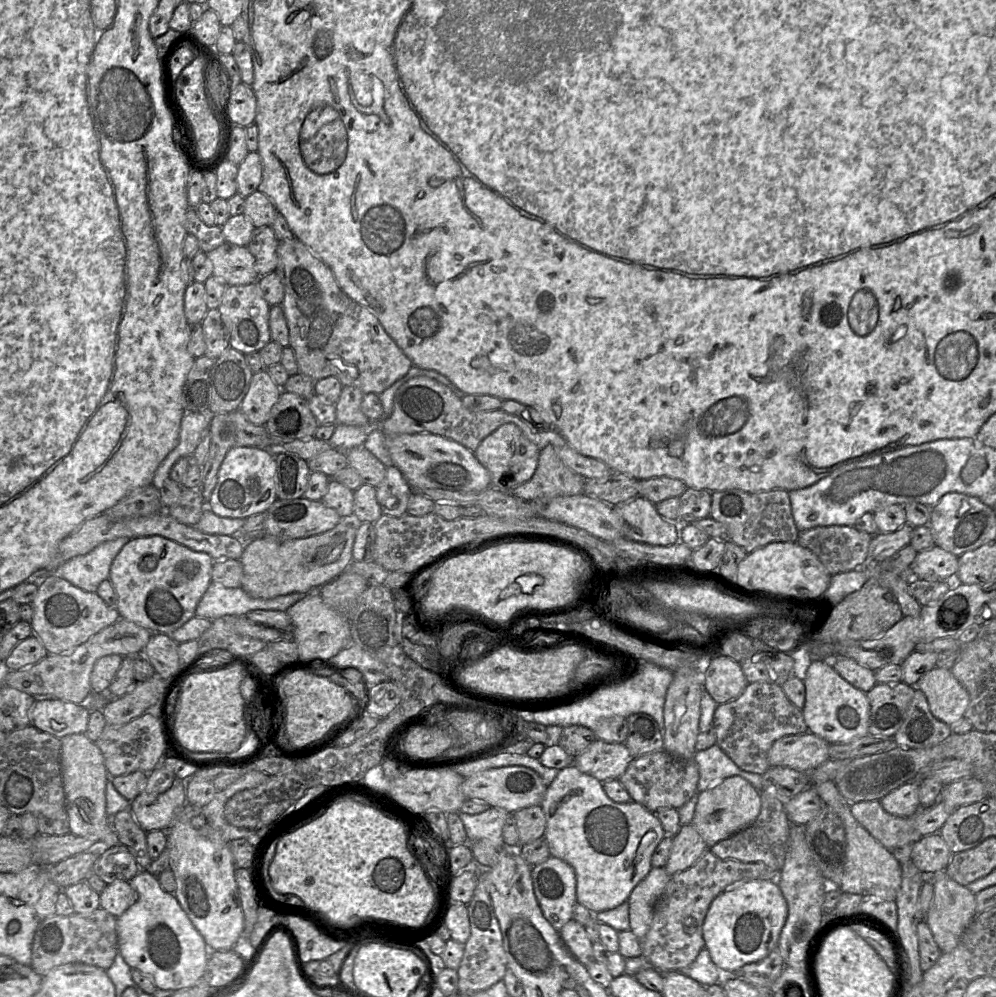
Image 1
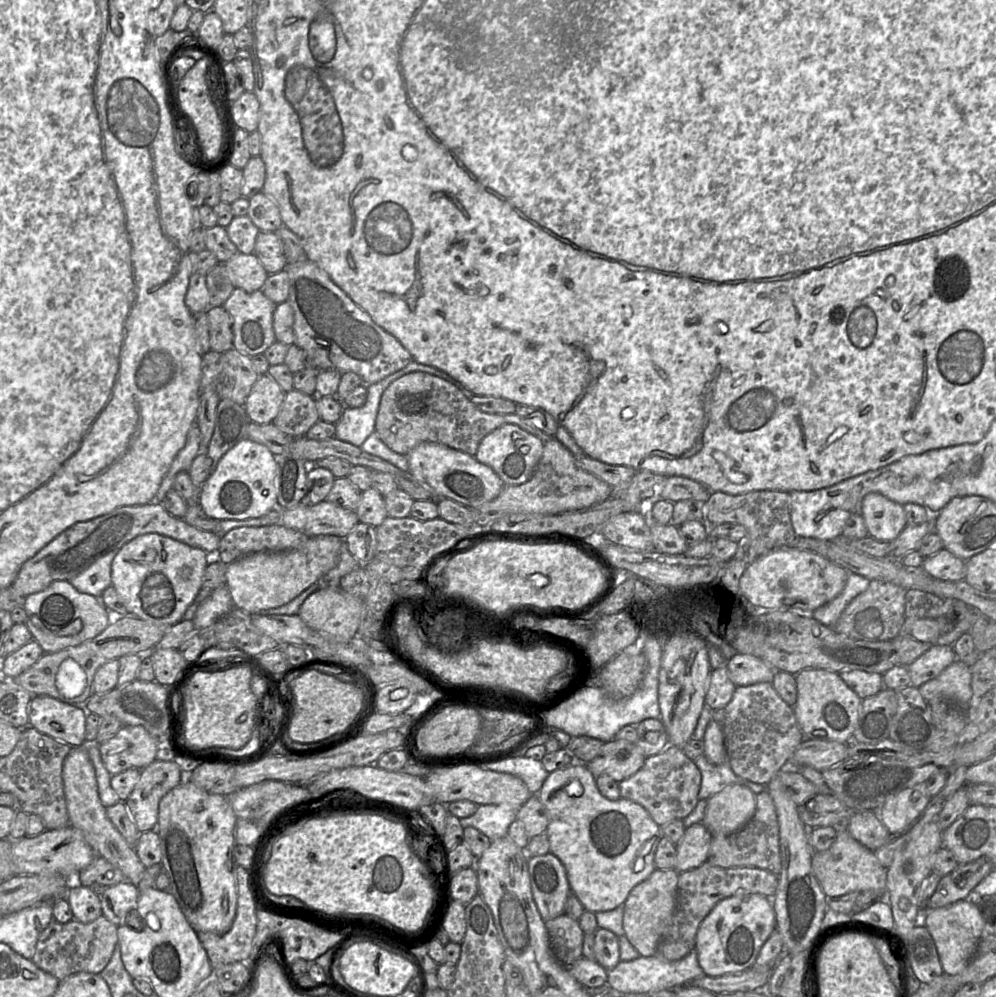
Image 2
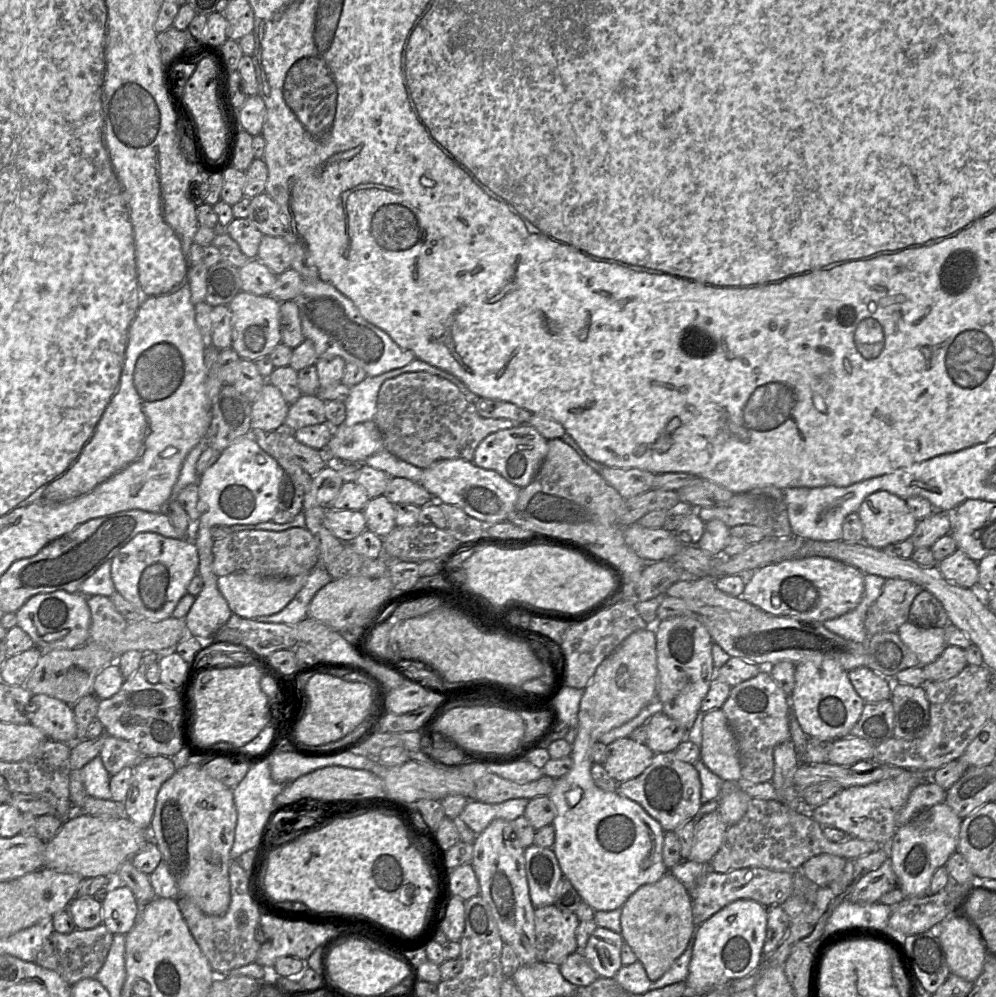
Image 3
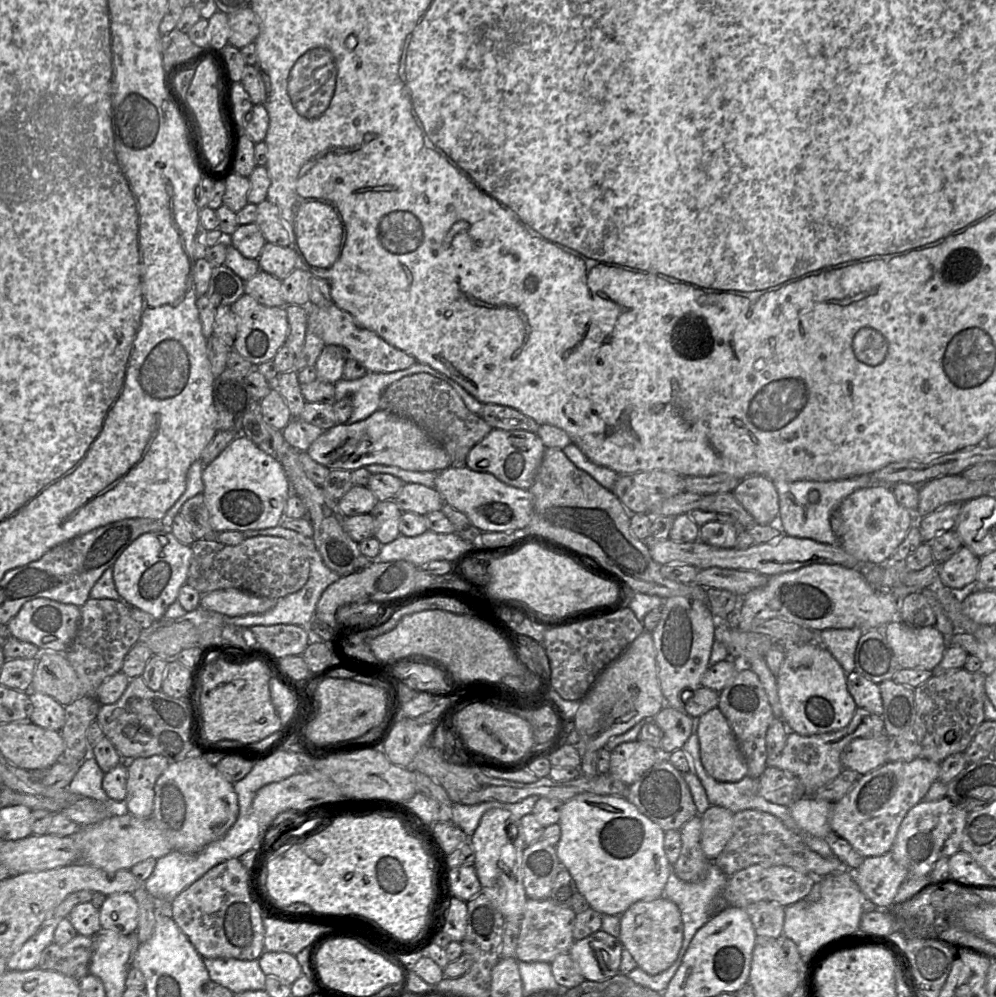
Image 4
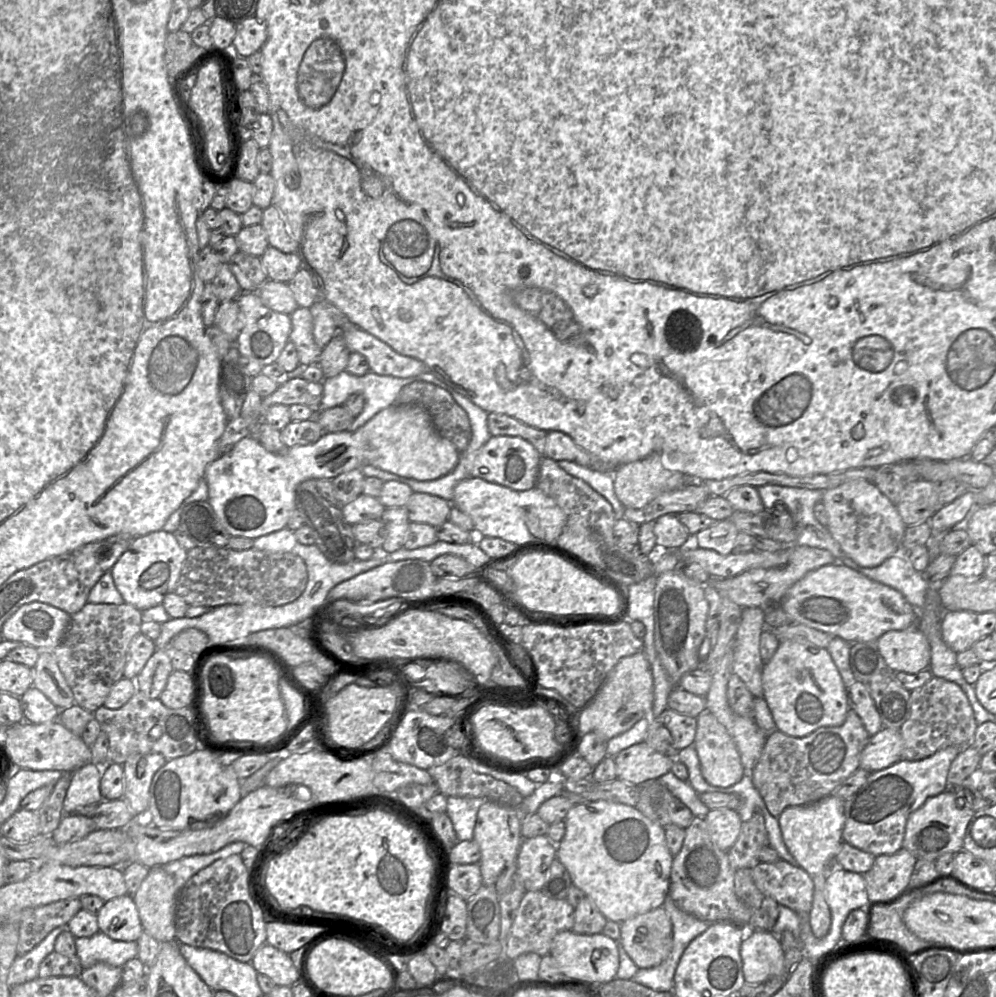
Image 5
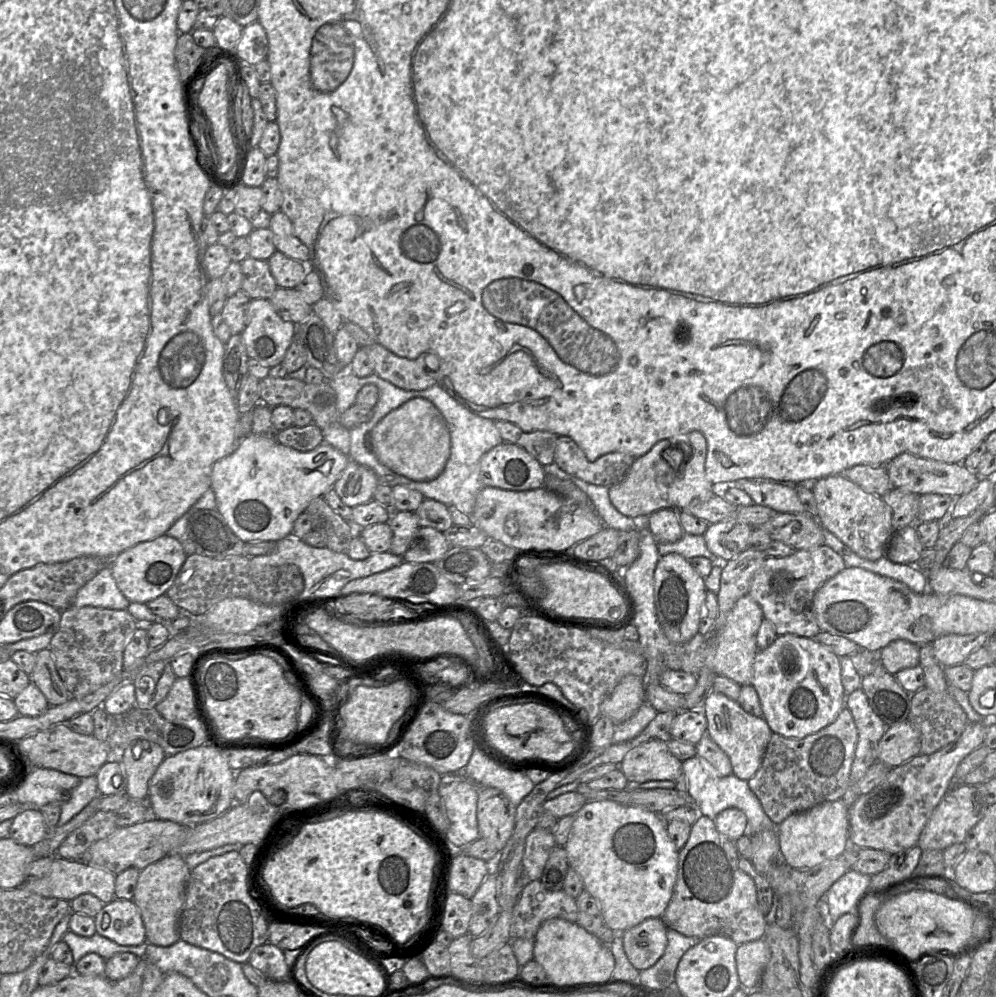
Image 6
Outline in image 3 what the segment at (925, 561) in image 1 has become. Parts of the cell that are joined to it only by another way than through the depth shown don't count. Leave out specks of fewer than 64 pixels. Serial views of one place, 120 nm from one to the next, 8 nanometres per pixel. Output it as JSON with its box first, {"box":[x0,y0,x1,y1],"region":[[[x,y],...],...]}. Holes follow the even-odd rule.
{"box":[936,548,978,588],"region":[[[959,548],[950,556],[937,562],[936,567],[948,581],[963,588],[977,588],[978,562]]]}

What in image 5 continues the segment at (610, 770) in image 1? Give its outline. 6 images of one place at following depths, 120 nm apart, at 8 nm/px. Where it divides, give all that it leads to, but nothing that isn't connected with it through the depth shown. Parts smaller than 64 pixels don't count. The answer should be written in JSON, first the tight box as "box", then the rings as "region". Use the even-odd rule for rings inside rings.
{"box":[614,741,673,785],"region":[[[644,741],[622,750],[614,757],[614,762],[618,779],[627,784],[638,785],[672,772],[673,759]]]}

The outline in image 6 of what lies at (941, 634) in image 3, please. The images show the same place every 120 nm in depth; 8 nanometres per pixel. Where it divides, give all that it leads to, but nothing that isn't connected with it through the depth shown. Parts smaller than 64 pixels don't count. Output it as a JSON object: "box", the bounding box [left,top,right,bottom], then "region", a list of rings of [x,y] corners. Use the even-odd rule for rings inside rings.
{"box":[878,640,919,675],"region":[[[907,640],[892,641],[878,654],[883,668],[893,675],[919,665],[919,646]]]}

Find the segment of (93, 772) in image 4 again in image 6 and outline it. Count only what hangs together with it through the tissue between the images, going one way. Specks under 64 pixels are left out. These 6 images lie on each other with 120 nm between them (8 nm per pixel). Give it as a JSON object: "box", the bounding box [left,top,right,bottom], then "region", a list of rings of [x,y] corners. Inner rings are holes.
{"box":[57,775,98,826],"region":[[[96,775],[81,778],[80,783],[71,791],[70,796],[61,804],[61,815],[57,826],[63,826],[69,822],[98,795]]]}

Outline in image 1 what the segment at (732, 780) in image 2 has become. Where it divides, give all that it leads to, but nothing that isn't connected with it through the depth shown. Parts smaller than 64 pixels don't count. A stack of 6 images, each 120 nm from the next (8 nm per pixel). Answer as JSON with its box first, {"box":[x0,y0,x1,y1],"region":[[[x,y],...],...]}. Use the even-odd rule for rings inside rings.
{"box":[693,744,763,793],"region":[[[716,744],[706,750],[696,751],[693,759],[699,768],[698,793],[732,776],[740,776],[759,792],[763,791],[762,776],[740,769]]]}

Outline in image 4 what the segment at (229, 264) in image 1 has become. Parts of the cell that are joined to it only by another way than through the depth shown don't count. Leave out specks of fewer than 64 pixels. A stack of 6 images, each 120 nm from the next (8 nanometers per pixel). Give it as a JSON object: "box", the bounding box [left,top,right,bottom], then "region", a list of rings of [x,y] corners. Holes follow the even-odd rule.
{"box":[245,270,287,307],"region":[[[262,270],[245,281],[245,294],[268,307],[285,307],[287,305],[282,281]]]}

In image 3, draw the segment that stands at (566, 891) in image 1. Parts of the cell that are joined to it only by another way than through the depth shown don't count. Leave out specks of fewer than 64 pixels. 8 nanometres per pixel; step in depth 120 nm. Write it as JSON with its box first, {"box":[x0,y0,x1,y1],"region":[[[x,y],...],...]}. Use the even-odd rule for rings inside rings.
{"box":[525,845,563,908],"region":[[[531,845],[525,849],[525,872],[534,908],[553,905],[563,874],[552,848]]]}

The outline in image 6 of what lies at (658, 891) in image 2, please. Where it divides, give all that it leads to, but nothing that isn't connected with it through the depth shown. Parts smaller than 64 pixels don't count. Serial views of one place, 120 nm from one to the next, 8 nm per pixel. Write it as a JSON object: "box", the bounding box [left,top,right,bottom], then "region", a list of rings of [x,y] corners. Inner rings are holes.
{"box":[623,918,667,971],"region":[[[647,918],[623,932],[623,947],[630,963],[639,971],[653,966],[667,946],[667,927],[662,919]]]}

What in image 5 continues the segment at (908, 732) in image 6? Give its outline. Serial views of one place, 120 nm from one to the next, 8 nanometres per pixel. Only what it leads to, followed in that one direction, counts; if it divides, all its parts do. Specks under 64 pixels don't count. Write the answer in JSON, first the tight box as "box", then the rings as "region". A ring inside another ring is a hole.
{"box":[860,728,903,773],"region":[[[882,728],[863,748],[860,755],[860,768],[869,773],[885,769],[899,760],[903,740],[900,730]]]}

